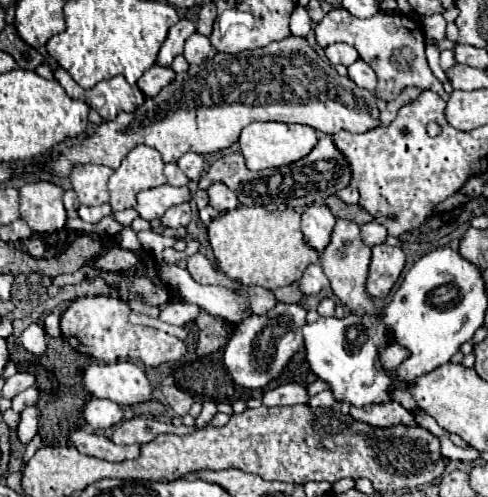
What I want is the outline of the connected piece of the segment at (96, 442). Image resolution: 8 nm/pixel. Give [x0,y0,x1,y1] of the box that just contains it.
[69,428,139,462]

